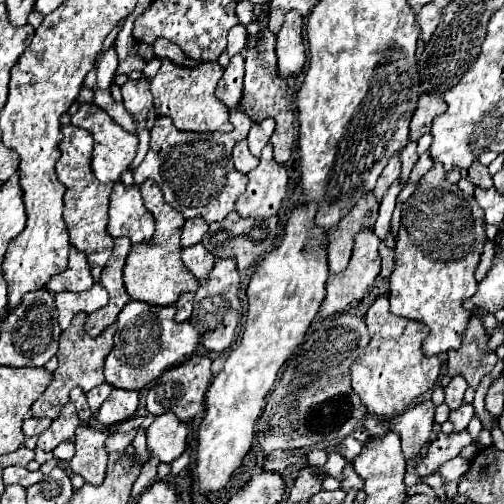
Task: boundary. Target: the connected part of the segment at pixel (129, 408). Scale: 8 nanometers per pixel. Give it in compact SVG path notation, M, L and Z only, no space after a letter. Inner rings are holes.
M113 390L111 396L103 402L103 406L97 412L97 420L103 426L119 424L127 418L131 418L139 404L139 392L135 390Z

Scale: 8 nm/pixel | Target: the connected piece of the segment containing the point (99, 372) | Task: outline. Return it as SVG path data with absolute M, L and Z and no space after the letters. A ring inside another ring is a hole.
M77 314L73 318L71 326L61 334L61 338L59 338L59 350L57 350L59 366L53 372L51 386L31 406L31 414L35 418L51 418L51 420L55 420L59 416L61 408L69 402L69 392L75 386L79 386L83 392L89 392L91 388L95 388L95 386L99 386L99 384L105 382L105 378L103 378L103 360L109 354L109 350L113 348L113 336L115 336L117 326L111 324L109 328L105 328L105 332L101 336L91 338L89 334L85 334L85 328L83 328L85 320L87 320L87 314Z

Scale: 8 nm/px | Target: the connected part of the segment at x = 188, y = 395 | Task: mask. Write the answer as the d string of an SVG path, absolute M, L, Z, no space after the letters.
M191 356L181 366L169 368L165 374L161 374L153 382L153 386L149 388L149 392L145 396L145 406L147 406L149 414L153 414L153 416L173 412L179 420L189 422L199 412L203 412L203 400L205 400L205 392L211 384L211 378L213 378L211 360L207 356Z

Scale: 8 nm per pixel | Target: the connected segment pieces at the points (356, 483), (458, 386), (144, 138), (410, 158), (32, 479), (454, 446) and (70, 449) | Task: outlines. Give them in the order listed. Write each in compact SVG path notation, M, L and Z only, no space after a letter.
M347 460L345 462L345 468L343 468L343 480L341 480L341 490L349 490L349 488L363 488L363 480L355 474L355 470L353 470L353 464Z
M455 376L451 382L449 382L449 386L445 388L445 402L449 404L449 408L459 408L461 404L463 404L463 394L465 394L465 390L467 390L467 382L465 382L465 378L461 378L461 376Z
M138 129L137 135L139 138L138 149L135 158L133 159L130 170L136 168L144 160L150 145L150 131L147 129Z
M411 140L411 142L403 148L403 152L401 152L401 164L403 164L403 168L401 168L401 178L403 178L403 182L407 182L407 178L409 178L409 174L411 174L411 170L413 170L413 166L415 166L417 160L419 160L417 142Z
M7 466L5 472L3 472L3 482L9 486L9 484L19 484L23 488L39 482L43 478L43 474L37 470L37 472L29 472L27 468L21 468L21 466Z
M467 430L463 432L453 432L444 434L440 432L437 435L437 440L429 446L427 456L419 458L415 464L415 472L417 476L425 478L429 474L435 474L445 462L449 462L451 458L459 456L459 452L471 444L471 436Z
M63 442L61 446L57 446L57 448L53 450L53 458L55 458L55 460L65 460L65 462L69 462L69 460L73 458L73 454L75 454L75 446L73 446L71 442Z

